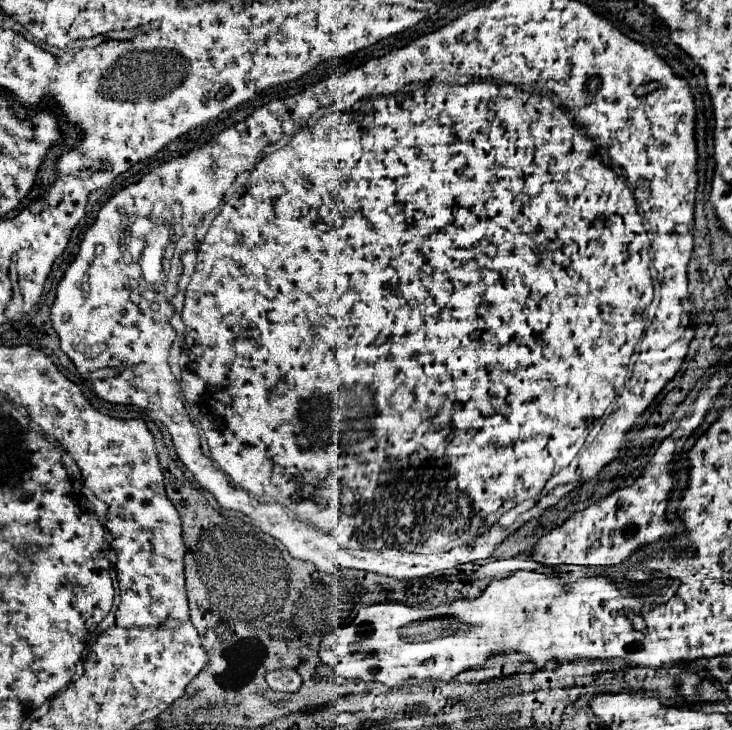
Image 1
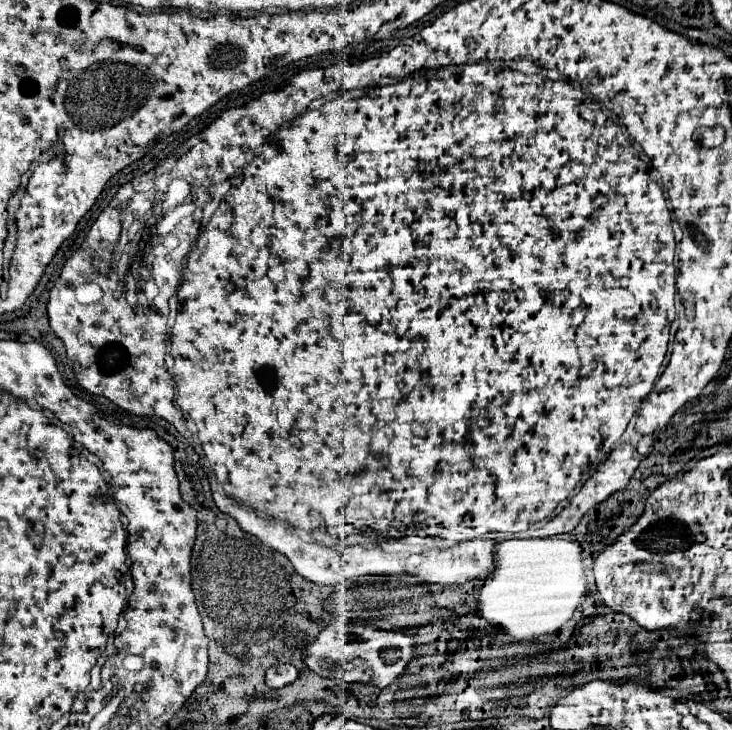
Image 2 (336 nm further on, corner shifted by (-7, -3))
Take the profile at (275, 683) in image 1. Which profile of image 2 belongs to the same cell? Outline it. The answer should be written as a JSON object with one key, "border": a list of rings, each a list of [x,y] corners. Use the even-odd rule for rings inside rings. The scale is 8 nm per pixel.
{"border":[[[273,665],[267,669],[265,673],[265,683],[267,687],[273,687],[273,689],[281,689],[289,683],[293,683],[297,679],[299,671],[293,667],[293,665]]]}

